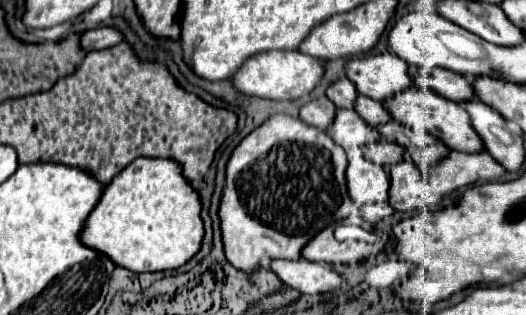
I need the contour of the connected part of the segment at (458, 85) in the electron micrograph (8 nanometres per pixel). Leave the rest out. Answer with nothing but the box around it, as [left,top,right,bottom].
[413,69,475,103]

